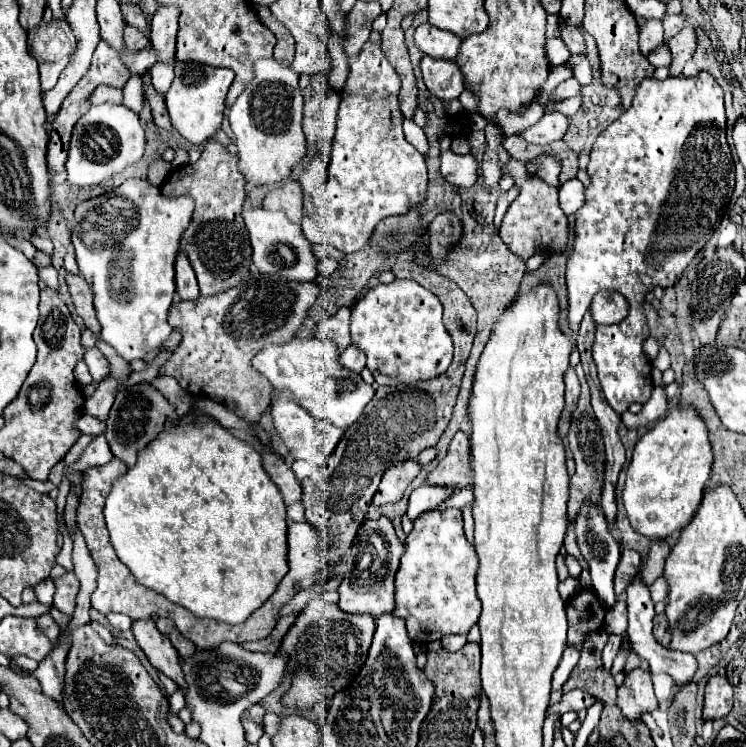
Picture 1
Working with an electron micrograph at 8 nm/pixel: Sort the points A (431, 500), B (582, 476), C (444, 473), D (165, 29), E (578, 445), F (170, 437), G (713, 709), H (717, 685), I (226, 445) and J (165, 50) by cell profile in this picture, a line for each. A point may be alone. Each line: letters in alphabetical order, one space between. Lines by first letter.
A
B E
C
D J
F I
G H

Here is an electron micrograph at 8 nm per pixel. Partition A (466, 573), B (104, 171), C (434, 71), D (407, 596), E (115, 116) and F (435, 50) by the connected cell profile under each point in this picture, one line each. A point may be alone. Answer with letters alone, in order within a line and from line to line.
A D
B E
C
F

